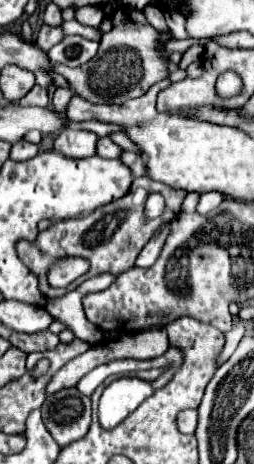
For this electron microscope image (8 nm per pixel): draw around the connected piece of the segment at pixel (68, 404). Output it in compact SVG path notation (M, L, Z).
M64 388L46 398L42 418L60 446L68 446L86 436L90 426L90 398L78 388Z

